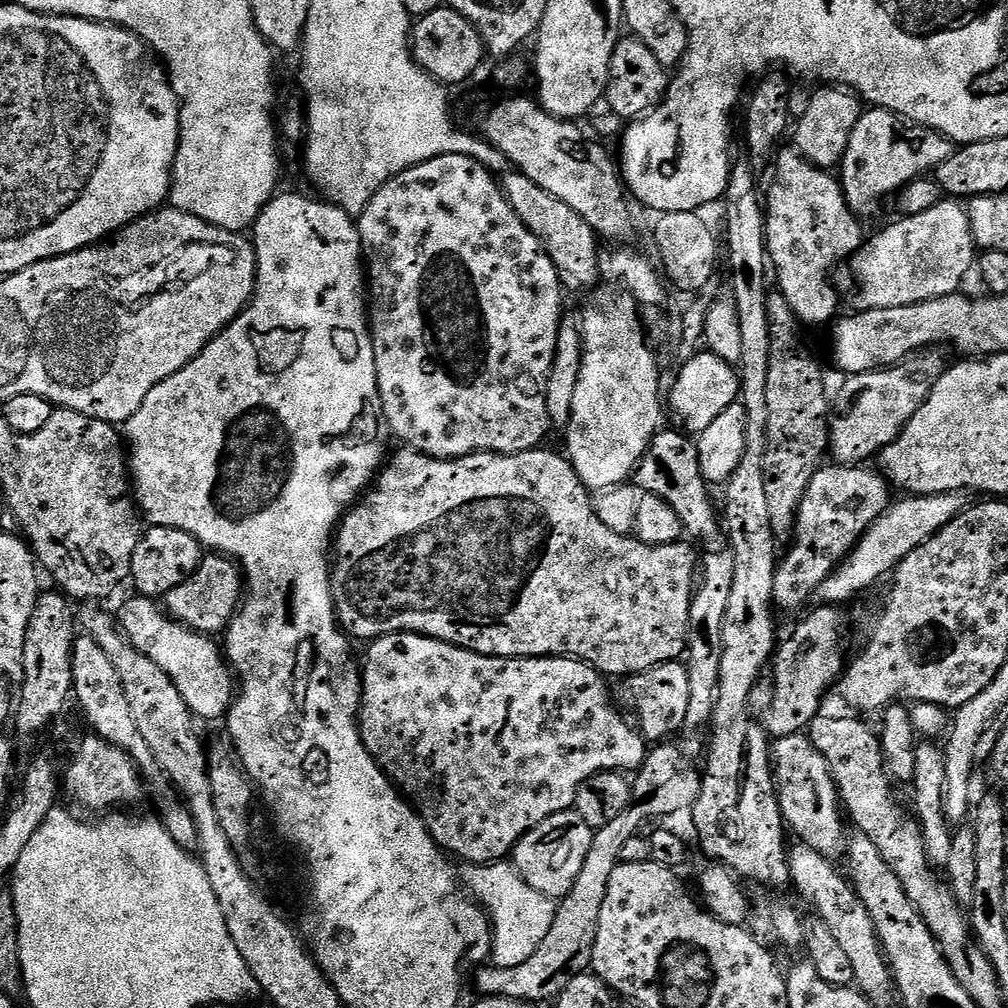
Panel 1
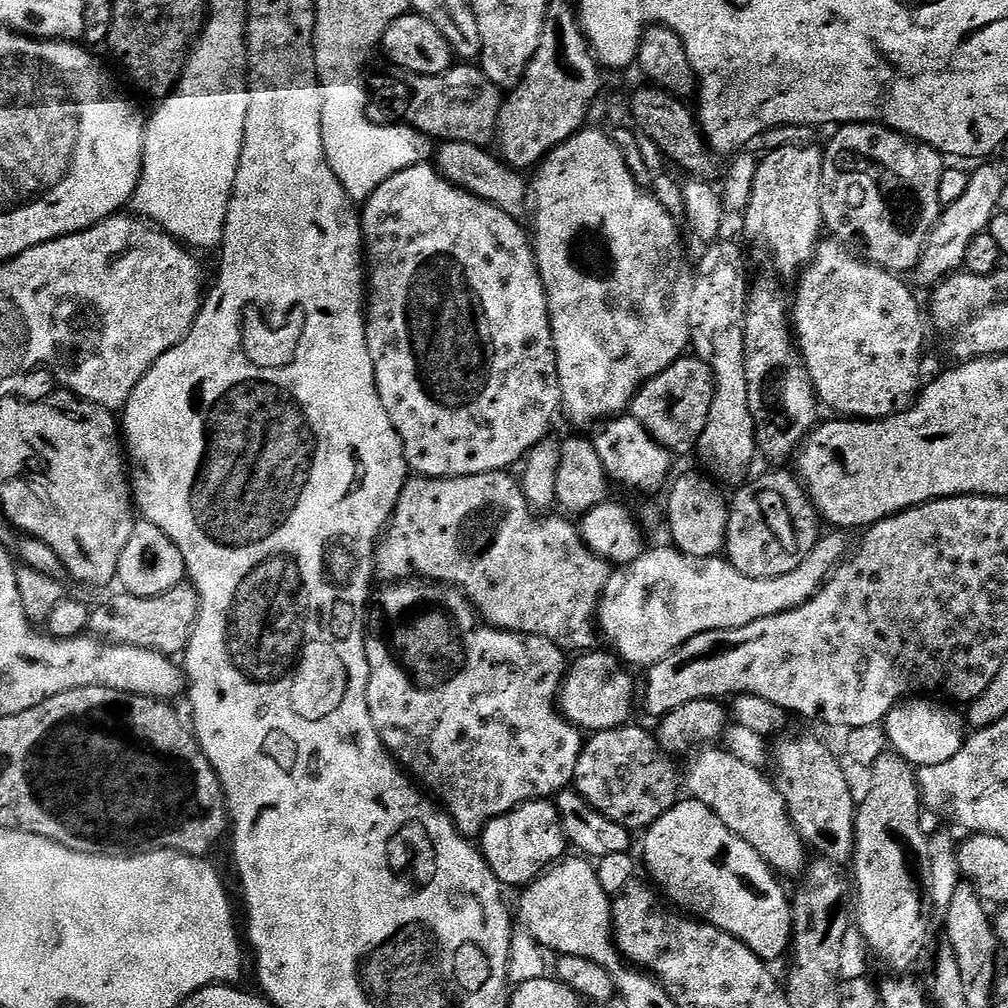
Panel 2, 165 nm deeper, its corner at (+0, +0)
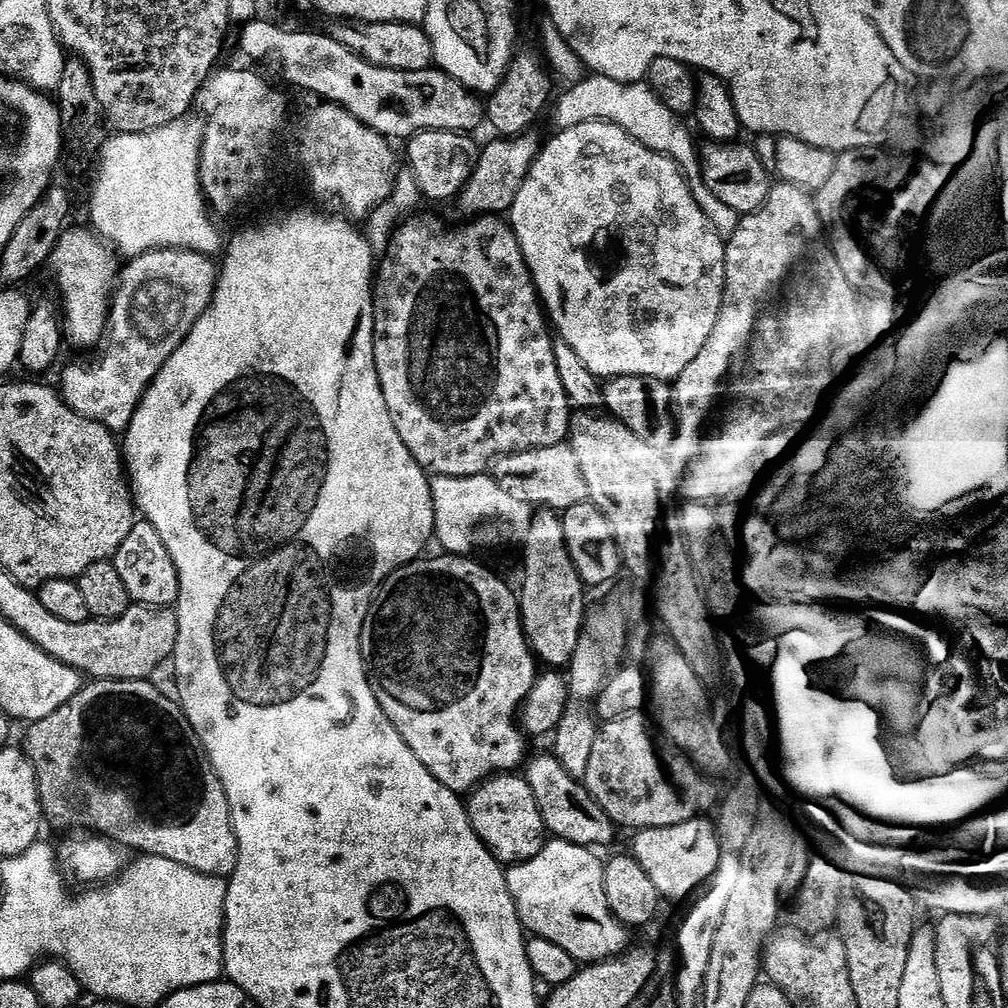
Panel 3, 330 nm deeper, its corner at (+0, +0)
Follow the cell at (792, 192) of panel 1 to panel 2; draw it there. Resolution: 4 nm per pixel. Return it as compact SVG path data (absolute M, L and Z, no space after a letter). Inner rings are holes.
M824 238L821 239L820 243L816 246L816 253L812 256L811 262L808 264L807 268L800 273L798 277L798 283L800 285L796 288L796 296L794 292L794 332L798 337L798 347L800 350L800 355L804 358L804 367L807 368L810 378L812 379L812 385L816 391L816 399L825 409L833 408L833 413L839 414L844 418L855 418L857 420L885 420L888 416L896 416L900 412L904 412L907 408L911 408L914 403L914 397L921 391L922 379L920 380L920 359L924 356L924 320L926 324L926 316L922 311L920 313L920 304L916 301L916 296L903 284L901 277L894 272L887 272L885 268L879 268L876 264L869 264L867 260L860 259L852 249L847 248L844 244L841 244L839 240L835 238Z

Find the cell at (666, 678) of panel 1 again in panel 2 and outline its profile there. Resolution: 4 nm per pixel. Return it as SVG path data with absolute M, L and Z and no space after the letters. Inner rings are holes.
M585 651L567 665L558 697L564 717L588 734L625 727L632 711L638 708L638 684L636 688L635 678L628 673L631 671L611 651L600 651Z

